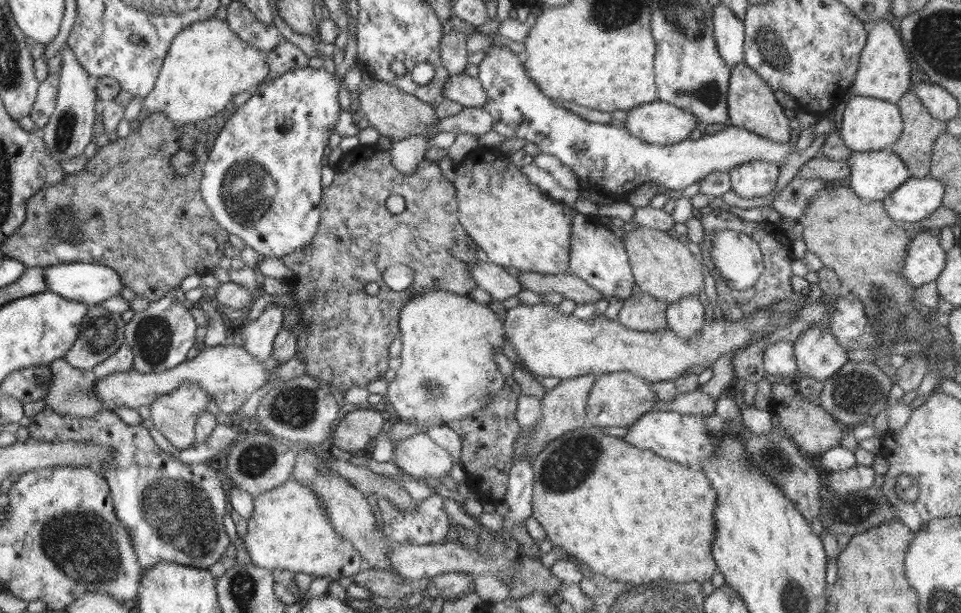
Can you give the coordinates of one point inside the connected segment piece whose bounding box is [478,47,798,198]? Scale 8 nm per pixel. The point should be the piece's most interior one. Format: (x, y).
(602, 154)

